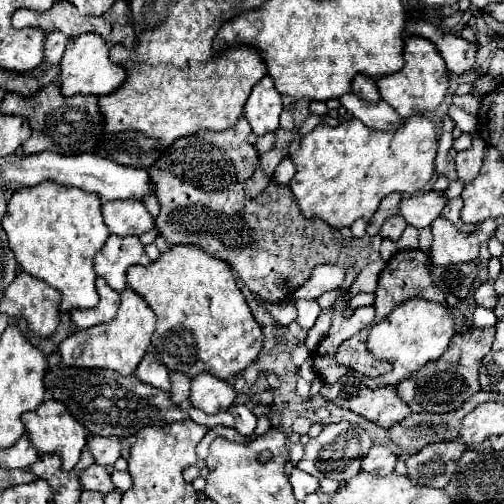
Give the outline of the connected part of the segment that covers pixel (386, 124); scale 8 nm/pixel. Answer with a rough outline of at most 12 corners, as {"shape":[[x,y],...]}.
{"shape":[[345,93],[341,105],[371,129],[401,125],[397,111]]}

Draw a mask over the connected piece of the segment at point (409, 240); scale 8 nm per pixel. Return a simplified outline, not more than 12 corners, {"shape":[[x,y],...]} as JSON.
{"shape":[[409,225],[399,237],[399,249],[417,249],[419,231]]}

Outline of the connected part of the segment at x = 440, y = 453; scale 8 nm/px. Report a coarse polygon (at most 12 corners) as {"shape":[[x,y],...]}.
{"shape":[[431,443],[407,459],[417,485],[445,487],[467,447]]}

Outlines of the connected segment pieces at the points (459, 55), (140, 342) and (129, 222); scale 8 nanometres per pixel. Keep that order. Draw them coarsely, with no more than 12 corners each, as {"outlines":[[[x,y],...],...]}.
{"outlines":[[[409,21],[407,33],[433,41],[453,73],[475,67],[477,45]],[[127,287],[113,321],[69,335],[65,365],[135,371],[155,313]],[[139,199],[103,205],[105,225],[117,235],[153,229]]]}

